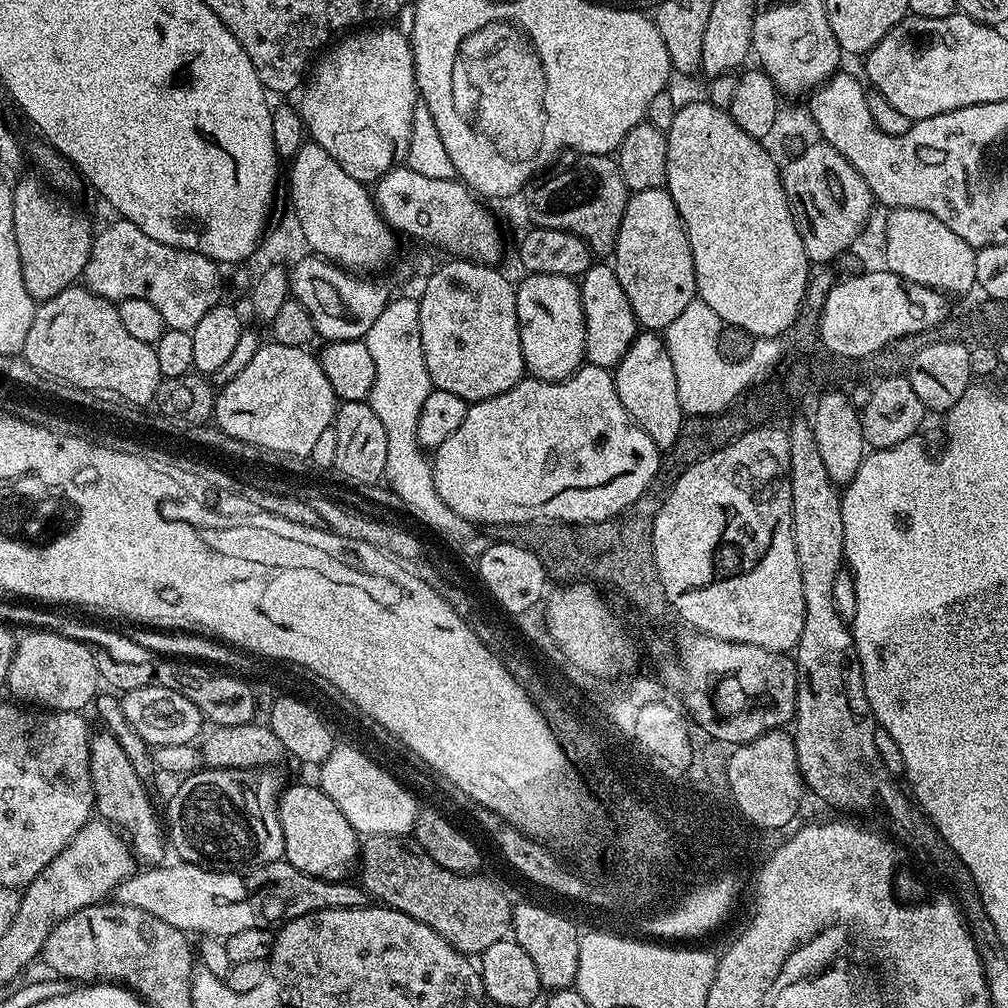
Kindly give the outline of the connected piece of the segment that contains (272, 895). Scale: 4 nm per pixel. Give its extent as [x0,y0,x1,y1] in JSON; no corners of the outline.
[115,858,370,938]

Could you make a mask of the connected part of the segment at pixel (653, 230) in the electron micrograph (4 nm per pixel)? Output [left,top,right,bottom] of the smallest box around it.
[614,187,697,330]

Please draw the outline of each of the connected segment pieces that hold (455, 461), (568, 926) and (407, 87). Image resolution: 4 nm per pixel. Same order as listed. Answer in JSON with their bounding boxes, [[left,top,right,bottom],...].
[[431,363,662,526],[511,903,581,989],[298,26,418,184]]

